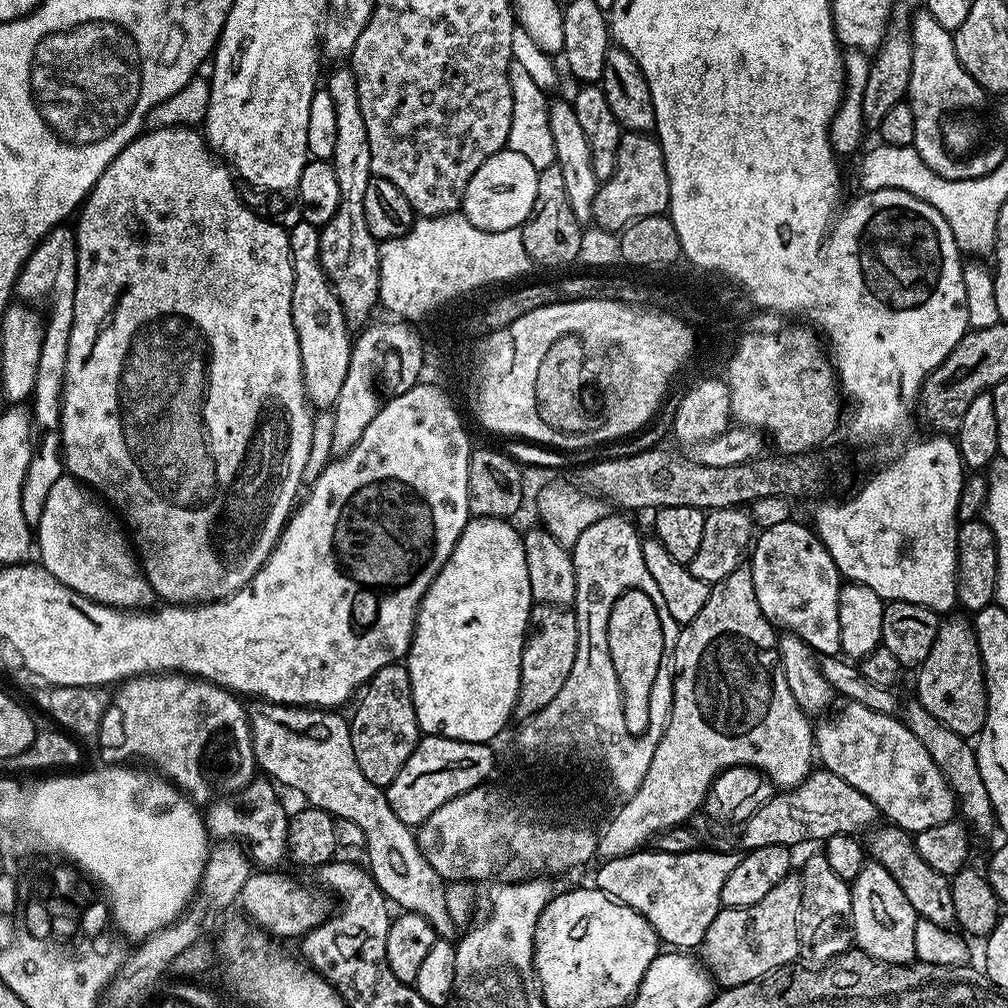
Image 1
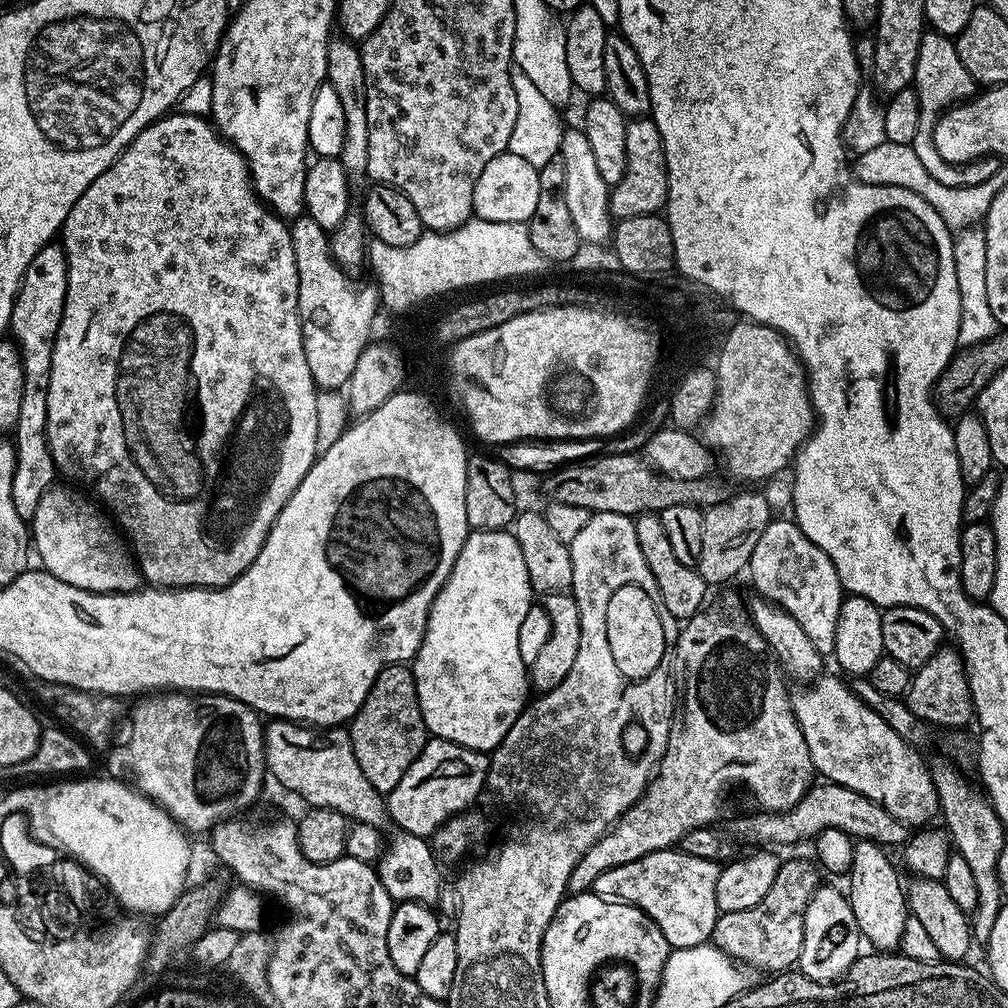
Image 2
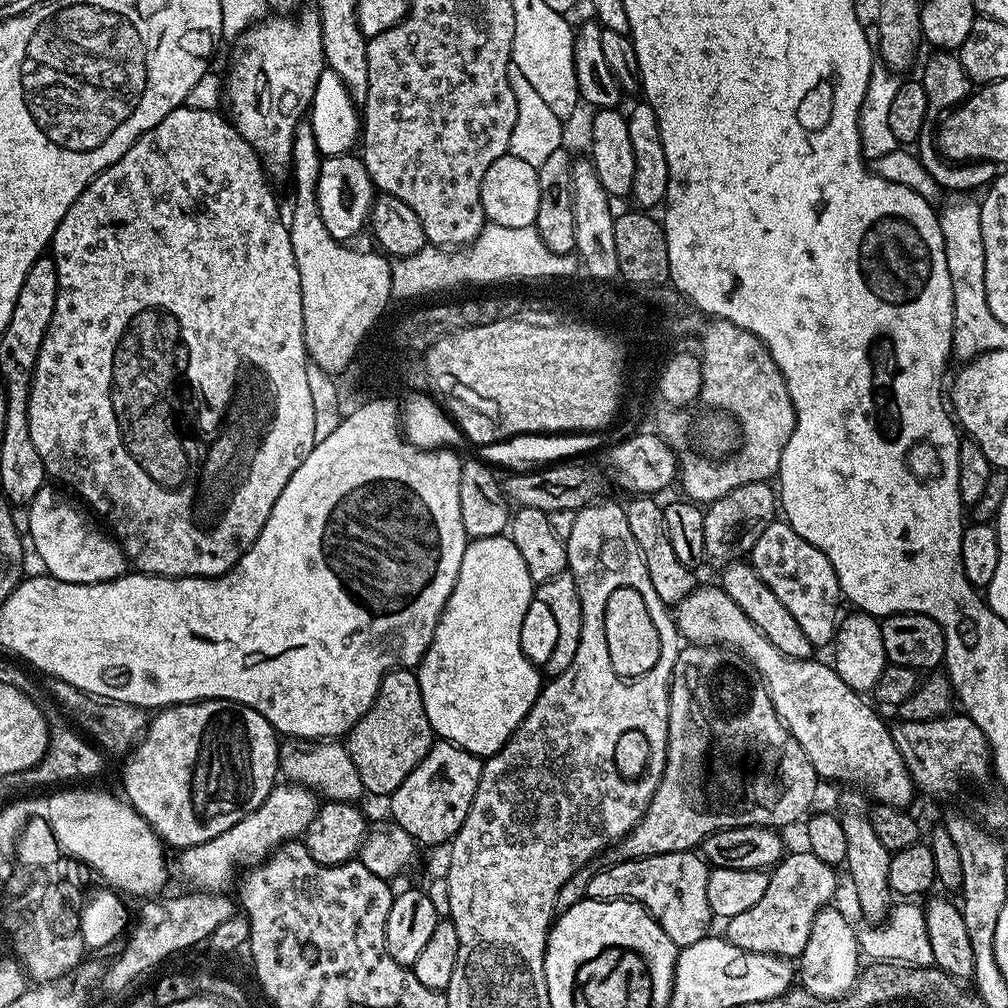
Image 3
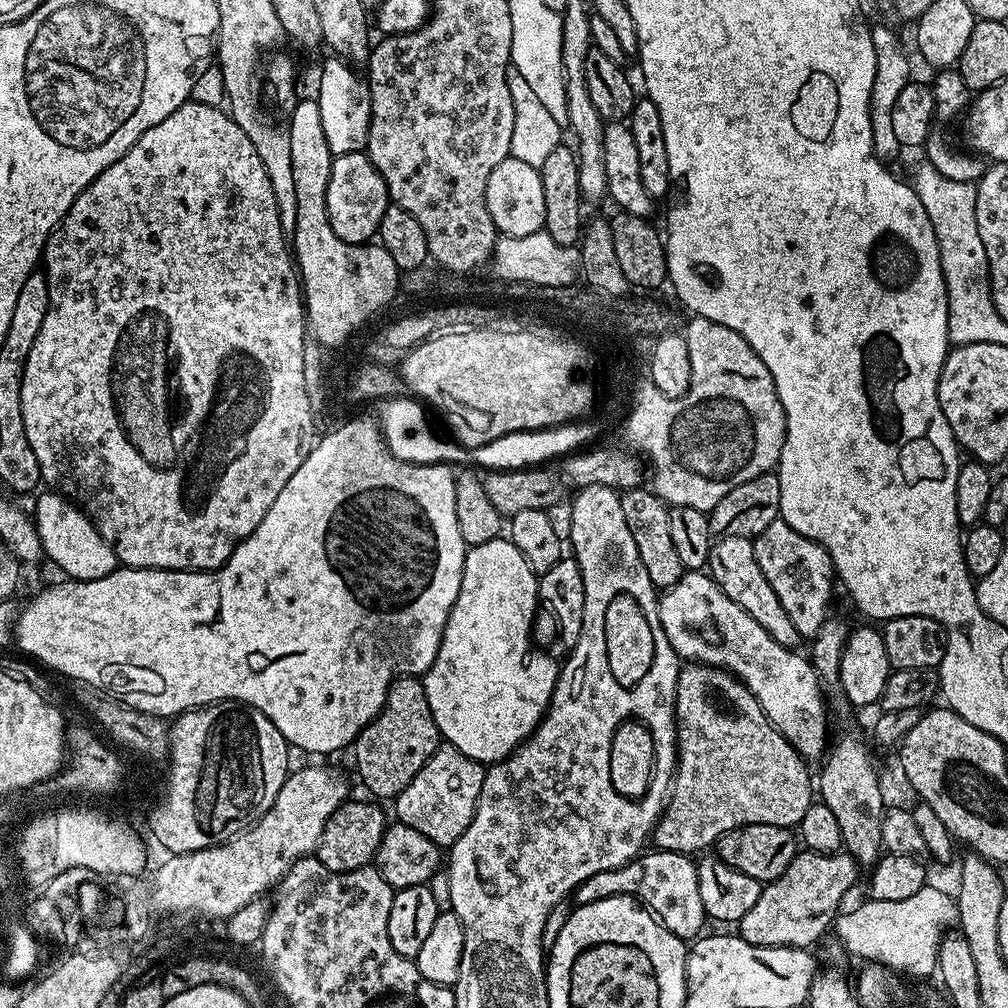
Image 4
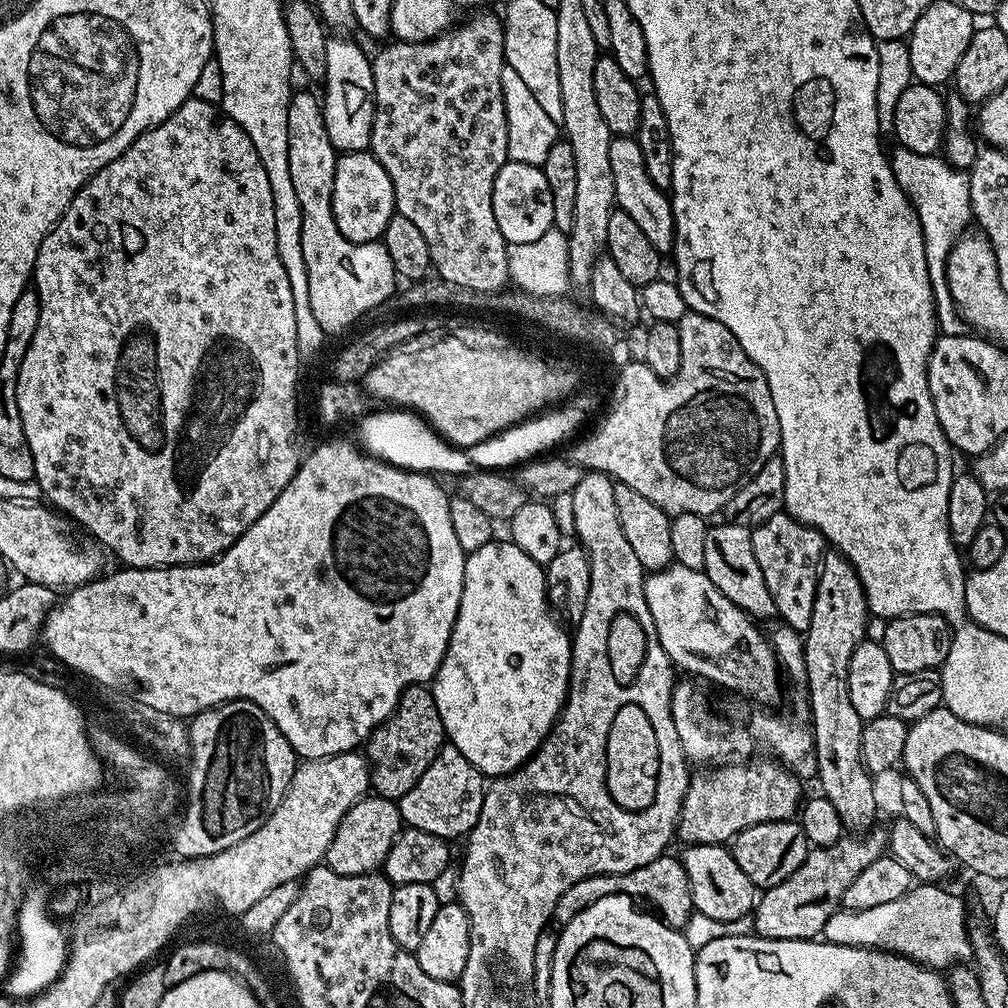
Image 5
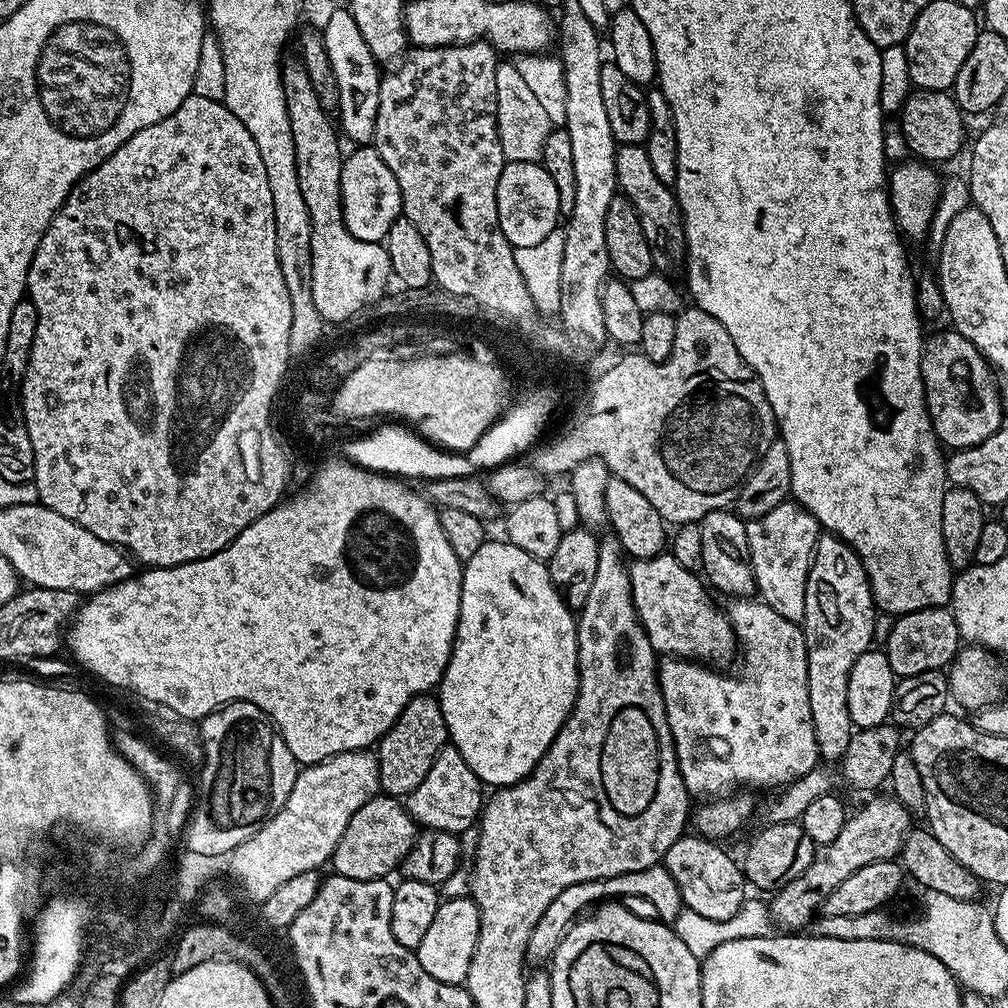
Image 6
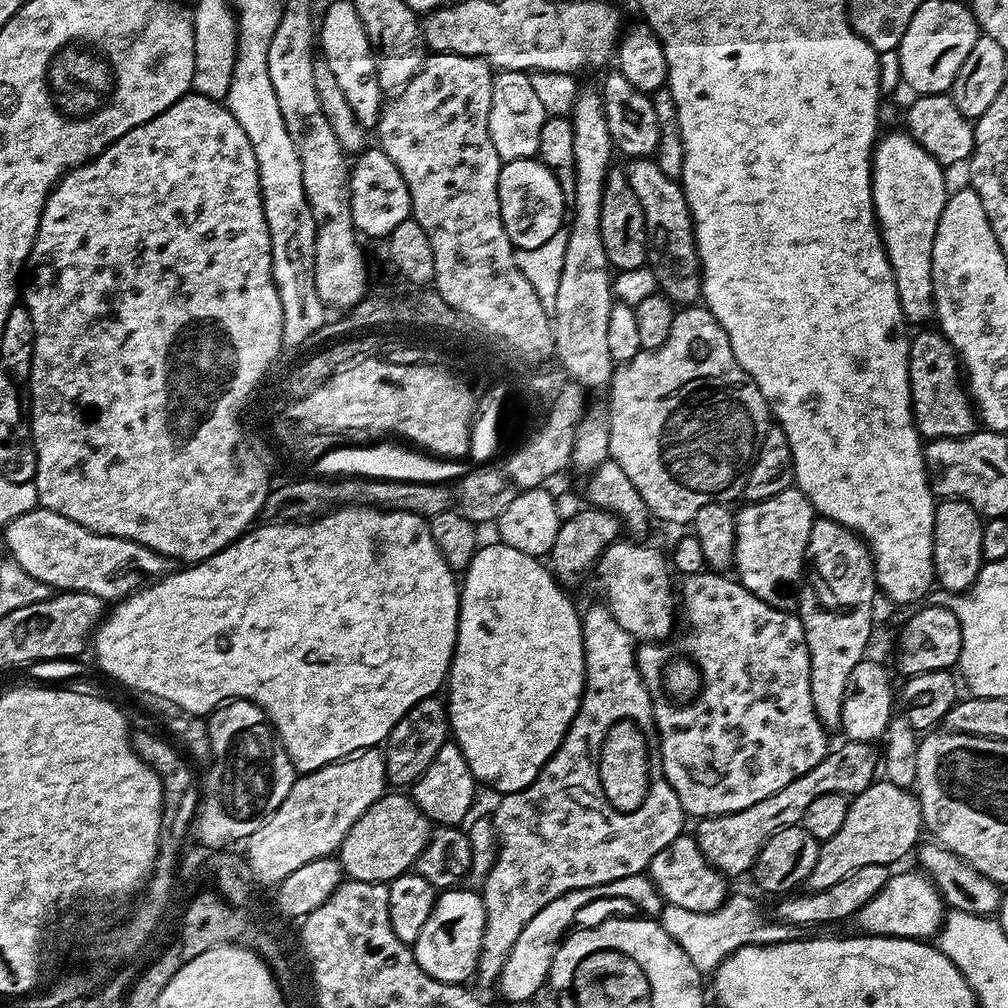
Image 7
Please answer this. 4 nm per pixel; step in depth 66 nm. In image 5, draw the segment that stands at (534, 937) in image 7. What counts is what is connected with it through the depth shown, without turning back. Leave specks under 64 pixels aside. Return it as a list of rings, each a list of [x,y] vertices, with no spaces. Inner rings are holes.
[[[665,854],[654,858],[654,862],[642,866],[638,870],[619,872],[616,876],[591,876],[574,882],[574,886],[570,886],[570,890],[566,890],[566,894],[562,894],[562,898],[556,903],[555,923],[560,926],[568,924],[570,918],[574,918],[574,914],[586,910],[586,906],[598,902],[598,898],[606,898],[610,894],[622,894],[639,898],[641,901],[643,901],[642,899],[649,900],[656,907],[655,915],[677,930],[683,930],[687,926],[687,920],[694,911],[686,870],[680,865],[679,859],[675,855]]]

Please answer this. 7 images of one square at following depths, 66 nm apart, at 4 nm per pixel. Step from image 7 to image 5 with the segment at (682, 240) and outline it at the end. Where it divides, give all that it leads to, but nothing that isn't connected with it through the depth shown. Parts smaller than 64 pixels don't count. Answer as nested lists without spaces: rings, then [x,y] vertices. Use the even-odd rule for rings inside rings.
[[[635,135],[613,136],[610,142],[610,170],[614,173],[615,207],[634,218],[634,222],[642,229],[642,234],[646,234],[654,250],[662,254],[671,253],[676,237],[672,202],[661,188],[650,182],[650,174],[646,174],[646,162],[642,162],[642,150]]]

